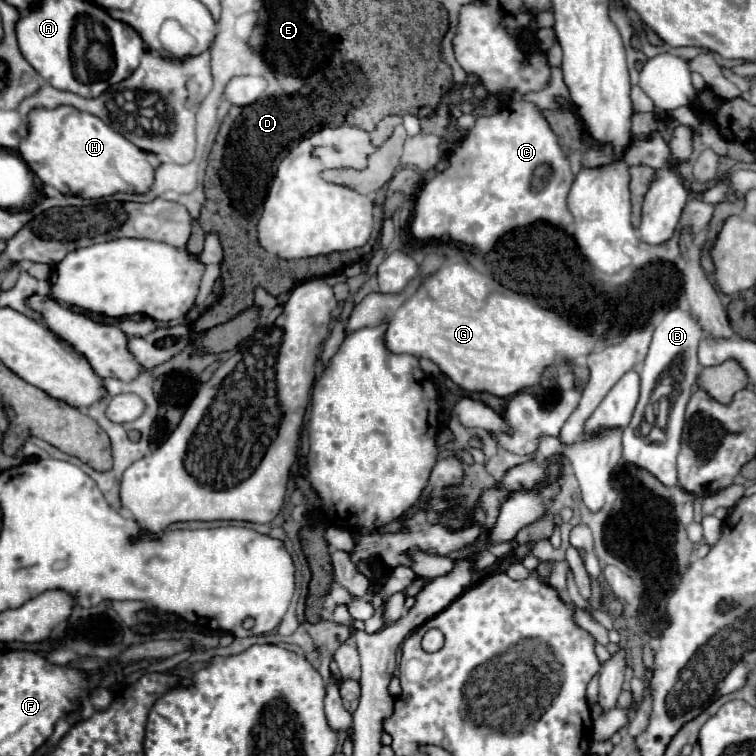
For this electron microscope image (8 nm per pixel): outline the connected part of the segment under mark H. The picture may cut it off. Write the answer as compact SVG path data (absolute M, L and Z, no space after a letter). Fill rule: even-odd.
M74 106L32 108L28 114L28 134L20 140L18 154L26 160L26 164L42 184L54 186L62 194L78 194L82 198L102 198L114 192L144 194L150 190L154 180L154 168L148 164L144 150L128 142L122 134L114 132L100 118L80 112Z

